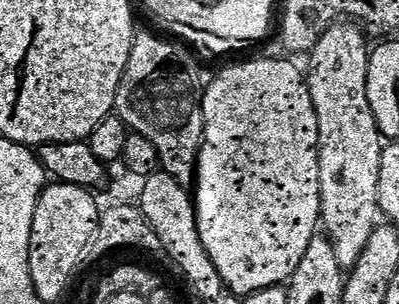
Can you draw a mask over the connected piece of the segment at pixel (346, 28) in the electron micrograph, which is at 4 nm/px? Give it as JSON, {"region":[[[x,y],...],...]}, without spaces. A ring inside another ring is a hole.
{"region":[[[335,22],[332,27],[327,29],[323,34],[323,38],[319,38],[319,42],[313,47],[309,60],[309,72],[307,68],[307,83],[309,86],[309,93],[311,94],[311,102],[315,106],[315,114],[319,122],[319,142],[317,143],[317,150],[320,152],[319,158],[319,182],[321,183],[321,218],[320,223],[323,225],[324,231],[327,233],[327,238],[333,244],[336,257],[339,258],[342,269],[352,270],[357,265],[357,260],[360,259],[365,247],[367,246],[371,234],[379,227],[379,205],[377,203],[377,191],[379,190],[379,174],[381,173],[381,154],[383,151],[383,137],[379,126],[375,122],[375,114],[371,110],[371,102],[367,98],[367,70],[369,69],[369,54],[371,51],[371,44],[365,41],[366,33],[362,31],[356,23],[353,22]]]}

